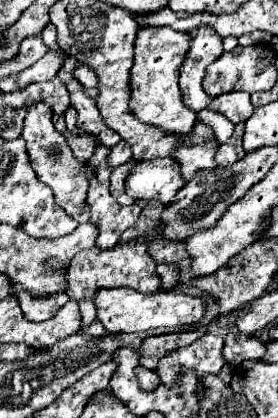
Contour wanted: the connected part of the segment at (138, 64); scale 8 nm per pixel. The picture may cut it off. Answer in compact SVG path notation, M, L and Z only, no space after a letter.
M161 26L141 28L135 40L135 62L131 68L131 110L133 114L151 126L169 130L173 134L187 134L193 128L197 114L189 110L179 92L179 68L189 52L191 38L185 32L177 32Z

